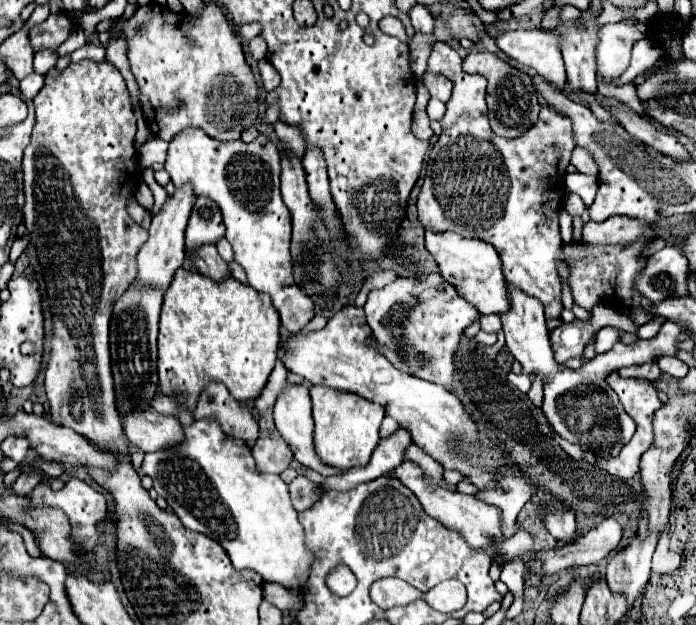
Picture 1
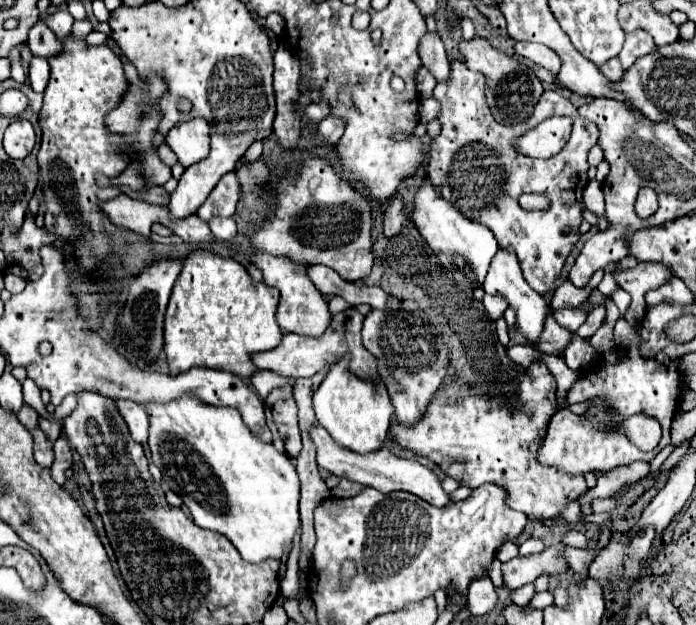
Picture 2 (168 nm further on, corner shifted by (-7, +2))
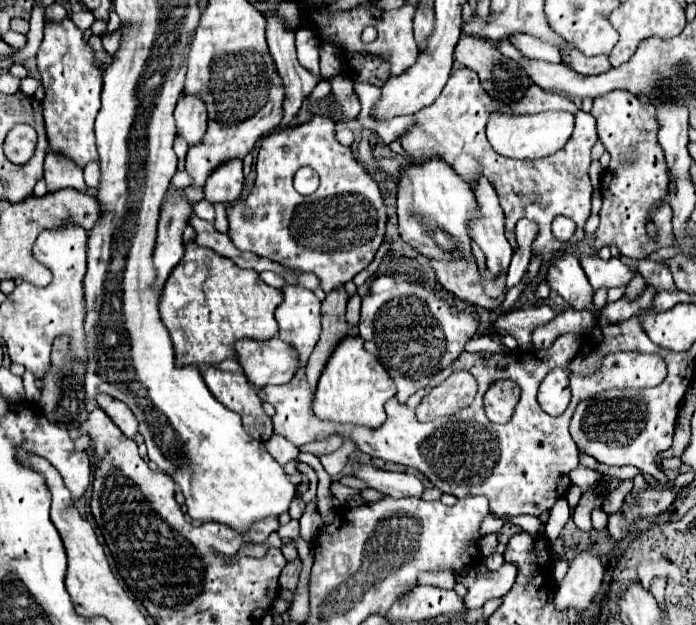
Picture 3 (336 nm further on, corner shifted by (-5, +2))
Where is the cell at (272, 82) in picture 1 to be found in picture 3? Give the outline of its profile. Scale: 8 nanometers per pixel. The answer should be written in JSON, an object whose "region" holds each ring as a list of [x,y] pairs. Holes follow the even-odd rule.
{"region":[[[278,16],[268,18],[266,38],[268,38],[270,54],[276,62],[278,74],[286,88],[284,112],[282,112],[280,124],[290,124],[296,118],[296,114],[302,106],[302,100],[318,84],[318,78],[300,66],[300,62],[296,58],[296,48],[294,48],[294,30],[286,28]]]}

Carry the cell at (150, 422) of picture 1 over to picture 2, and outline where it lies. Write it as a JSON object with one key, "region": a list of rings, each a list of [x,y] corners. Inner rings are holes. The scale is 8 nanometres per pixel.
{"region":[[[116,400],[116,408],[124,416],[132,440],[146,444],[146,440],[148,440],[148,414],[146,414],[146,410],[132,400]]]}

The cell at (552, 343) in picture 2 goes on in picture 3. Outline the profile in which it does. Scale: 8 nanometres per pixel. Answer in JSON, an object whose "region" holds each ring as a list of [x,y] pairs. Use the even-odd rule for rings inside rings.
{"region":[[[524,306],[516,308],[512,312],[502,314],[496,322],[494,328],[500,336],[514,336],[518,340],[520,350],[532,350],[532,332],[538,326],[544,326],[554,320],[554,310],[550,306]]]}

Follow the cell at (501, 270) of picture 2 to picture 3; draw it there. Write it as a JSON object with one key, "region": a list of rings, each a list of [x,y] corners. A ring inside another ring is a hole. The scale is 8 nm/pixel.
{"region":[[[478,176],[474,196],[478,202],[478,214],[470,234],[474,242],[484,250],[490,274],[498,276],[500,272],[508,270],[510,258],[514,254],[512,246],[504,236],[504,214],[498,204],[496,192],[486,178]]]}

